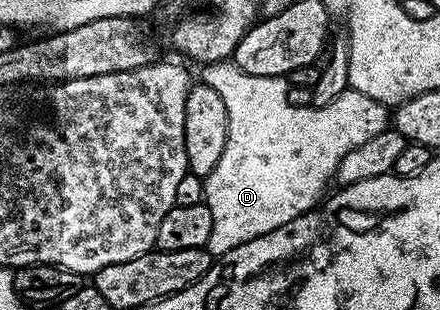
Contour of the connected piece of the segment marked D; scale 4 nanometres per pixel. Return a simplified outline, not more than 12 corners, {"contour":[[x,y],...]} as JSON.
{"contour":[[207,62],[227,144],[203,180],[205,249],[314,209],[391,126],[352,88],[293,106],[284,77]]}

